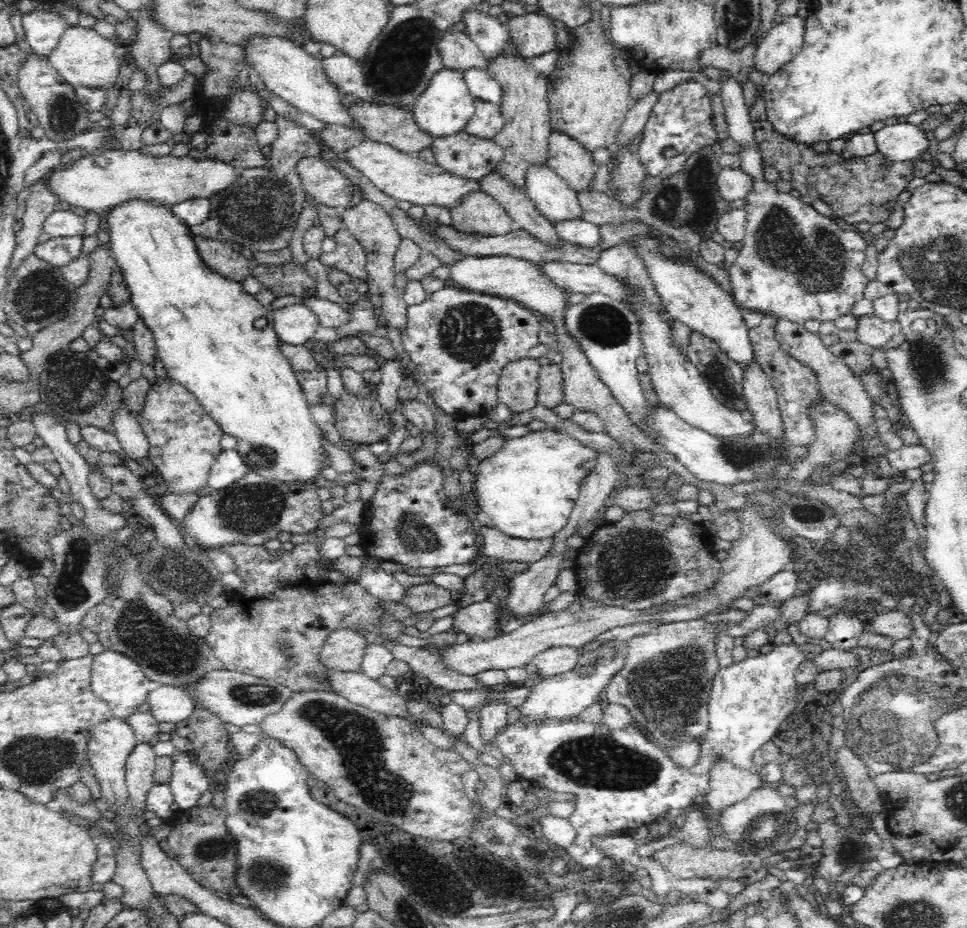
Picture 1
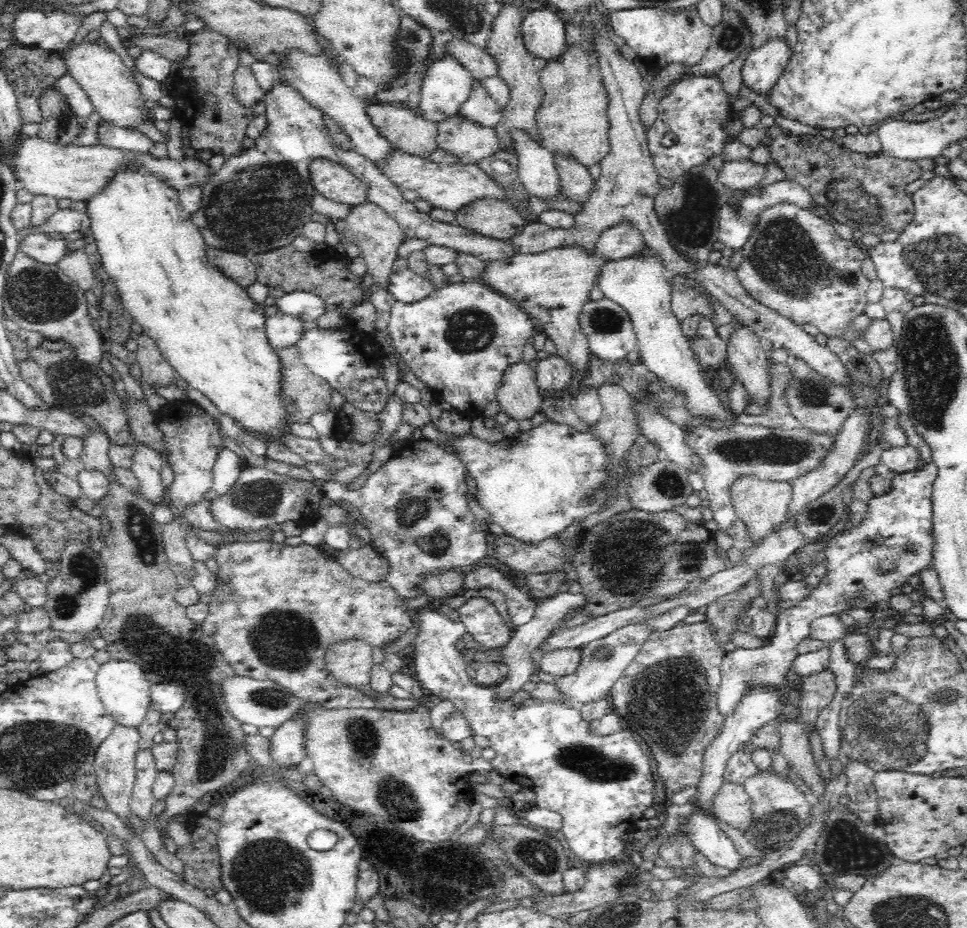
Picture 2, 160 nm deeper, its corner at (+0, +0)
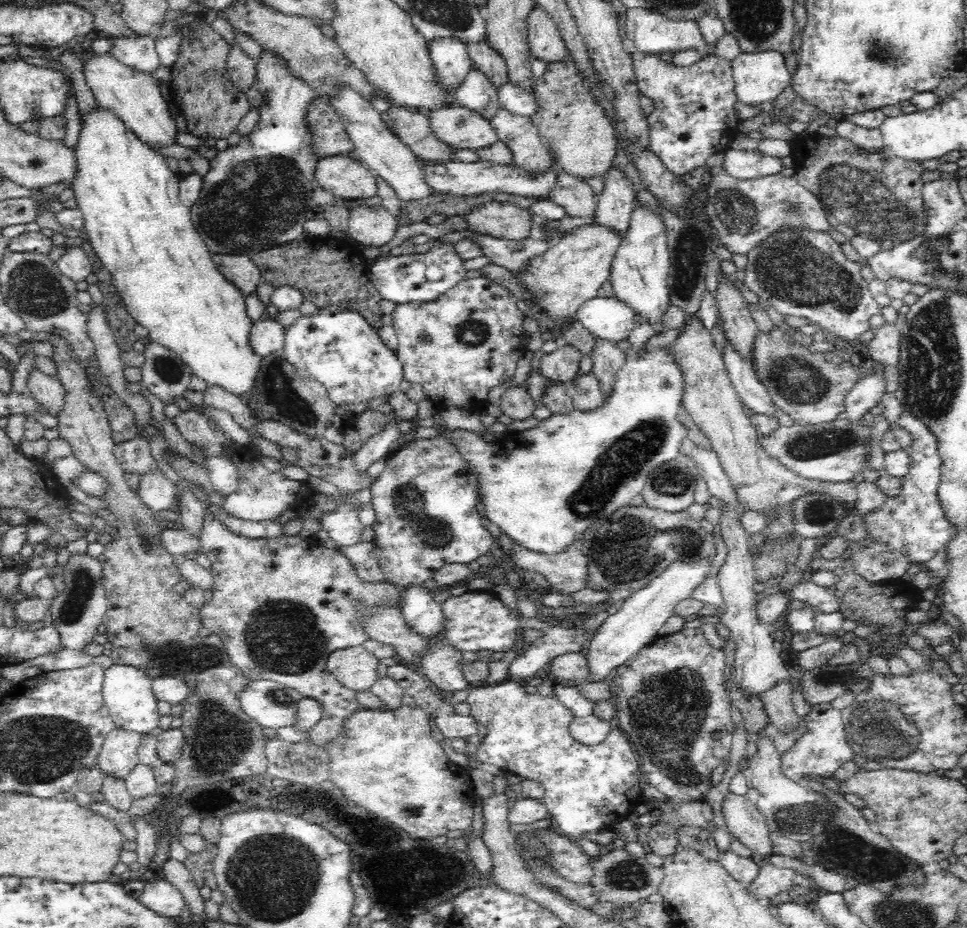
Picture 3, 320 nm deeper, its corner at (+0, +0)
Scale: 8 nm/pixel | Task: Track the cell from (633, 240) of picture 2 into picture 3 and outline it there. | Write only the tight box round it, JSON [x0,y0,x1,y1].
[594,168,635,240]

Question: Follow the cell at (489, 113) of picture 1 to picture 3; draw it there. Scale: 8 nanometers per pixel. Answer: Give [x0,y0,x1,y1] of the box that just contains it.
[452,66,502,120]

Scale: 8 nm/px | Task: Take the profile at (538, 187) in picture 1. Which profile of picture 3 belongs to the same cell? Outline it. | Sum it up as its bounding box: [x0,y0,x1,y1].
[489,107,552,176]

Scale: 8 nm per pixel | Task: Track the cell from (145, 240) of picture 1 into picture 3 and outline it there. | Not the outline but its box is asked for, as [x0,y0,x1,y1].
[72,105,263,404]

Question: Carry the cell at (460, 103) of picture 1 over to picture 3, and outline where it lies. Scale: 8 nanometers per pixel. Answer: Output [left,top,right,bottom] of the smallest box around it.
[428,36,472,95]

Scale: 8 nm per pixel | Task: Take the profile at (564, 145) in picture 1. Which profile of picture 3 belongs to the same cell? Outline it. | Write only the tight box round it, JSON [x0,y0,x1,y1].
[548,170,596,217]

